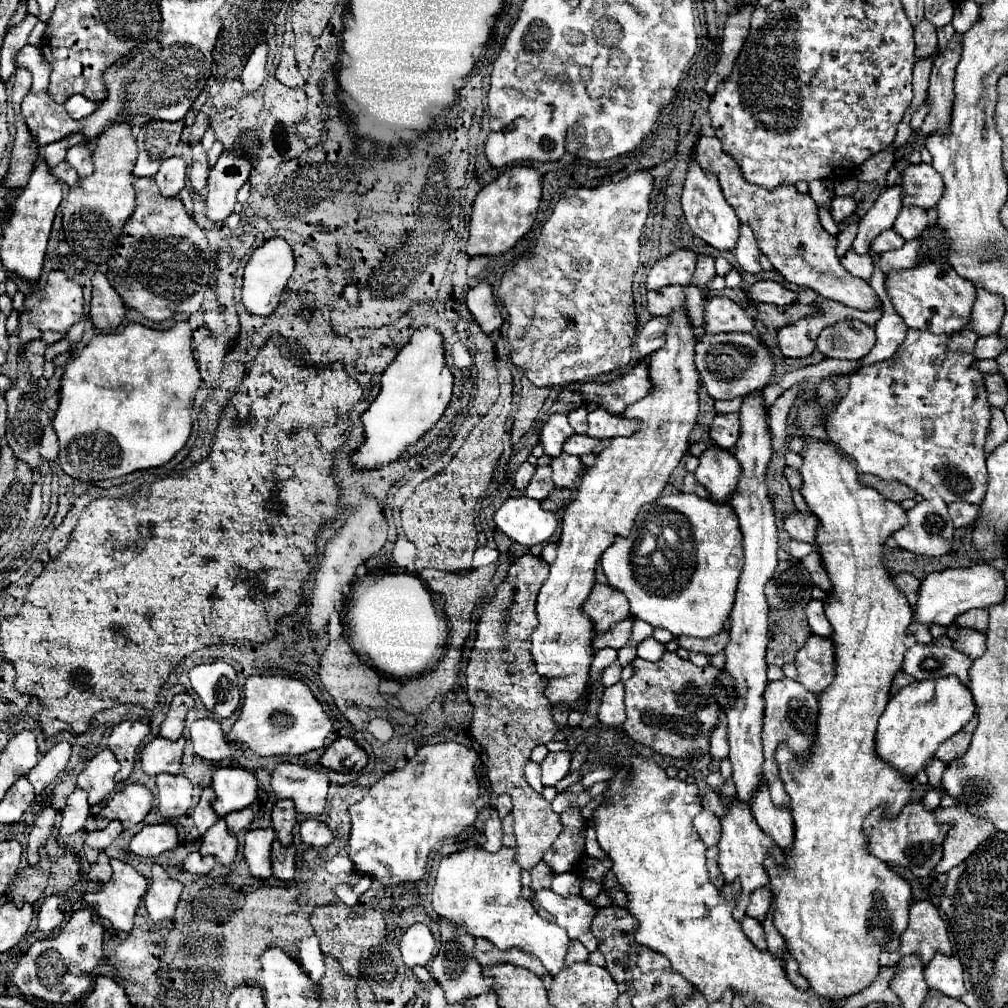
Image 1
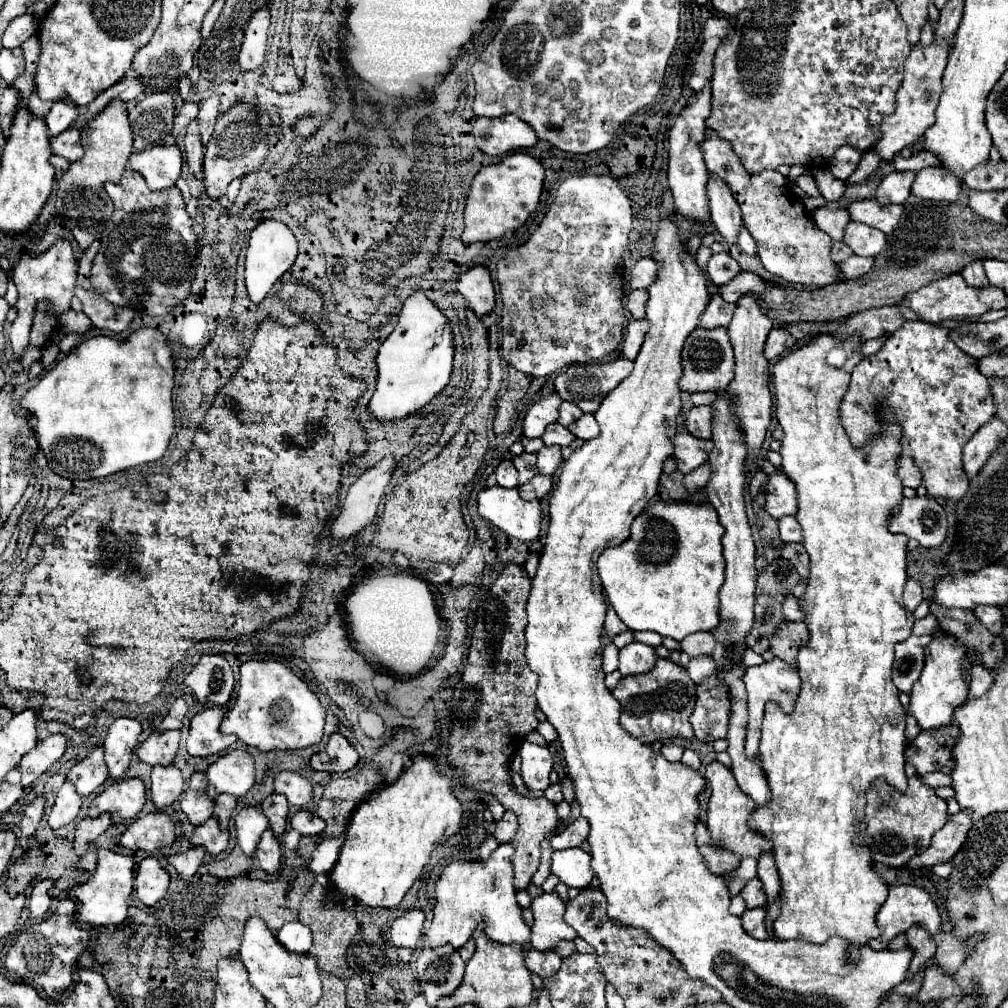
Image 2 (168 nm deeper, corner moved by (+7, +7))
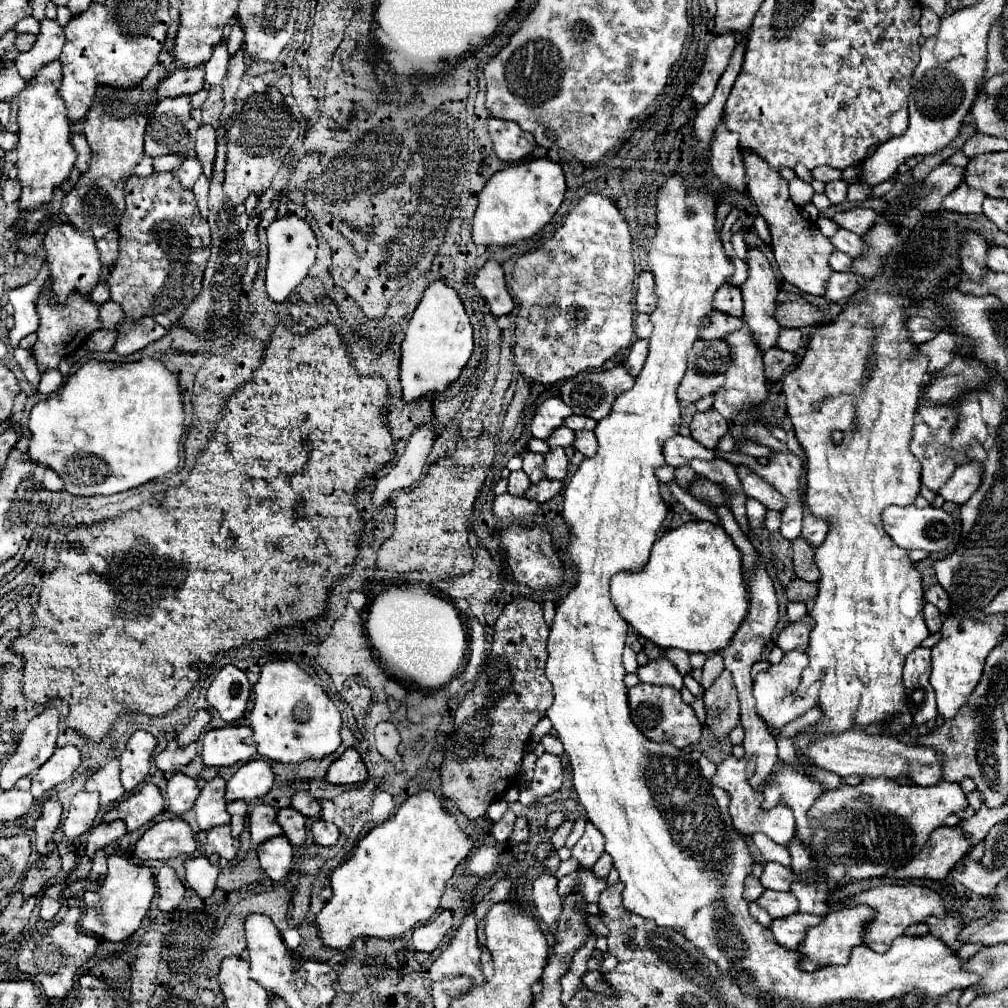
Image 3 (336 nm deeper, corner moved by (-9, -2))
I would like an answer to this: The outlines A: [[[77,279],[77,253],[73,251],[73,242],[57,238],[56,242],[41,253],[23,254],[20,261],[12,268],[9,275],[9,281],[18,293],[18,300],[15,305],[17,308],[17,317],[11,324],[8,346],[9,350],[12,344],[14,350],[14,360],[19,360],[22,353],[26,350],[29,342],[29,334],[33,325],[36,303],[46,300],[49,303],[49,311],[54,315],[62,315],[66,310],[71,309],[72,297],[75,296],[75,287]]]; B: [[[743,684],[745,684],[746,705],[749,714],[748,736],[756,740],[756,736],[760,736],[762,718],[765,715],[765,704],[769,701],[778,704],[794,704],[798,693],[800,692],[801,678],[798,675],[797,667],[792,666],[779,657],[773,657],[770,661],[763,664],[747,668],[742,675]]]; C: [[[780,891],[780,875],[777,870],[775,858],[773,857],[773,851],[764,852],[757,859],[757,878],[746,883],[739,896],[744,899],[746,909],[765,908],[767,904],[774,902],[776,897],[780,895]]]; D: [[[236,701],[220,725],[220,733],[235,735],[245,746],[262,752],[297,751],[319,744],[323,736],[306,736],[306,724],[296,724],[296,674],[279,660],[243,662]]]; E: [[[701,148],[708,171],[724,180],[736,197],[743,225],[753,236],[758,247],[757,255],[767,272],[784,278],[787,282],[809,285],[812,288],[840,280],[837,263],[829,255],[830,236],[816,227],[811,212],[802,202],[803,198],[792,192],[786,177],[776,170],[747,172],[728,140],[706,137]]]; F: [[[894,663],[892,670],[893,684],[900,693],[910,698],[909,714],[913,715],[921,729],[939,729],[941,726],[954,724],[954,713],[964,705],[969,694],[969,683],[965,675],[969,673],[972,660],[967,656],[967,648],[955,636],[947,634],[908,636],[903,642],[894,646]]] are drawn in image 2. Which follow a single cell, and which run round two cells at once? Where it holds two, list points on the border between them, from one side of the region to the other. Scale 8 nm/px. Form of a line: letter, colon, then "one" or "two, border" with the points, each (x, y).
A: one
B: one
C: two, border (757, 876), (761, 881), (767, 903)
D: one
E: one
F: two, border (931, 636), (923, 648), (923, 666), (917, 680), (912, 685), (909, 695)

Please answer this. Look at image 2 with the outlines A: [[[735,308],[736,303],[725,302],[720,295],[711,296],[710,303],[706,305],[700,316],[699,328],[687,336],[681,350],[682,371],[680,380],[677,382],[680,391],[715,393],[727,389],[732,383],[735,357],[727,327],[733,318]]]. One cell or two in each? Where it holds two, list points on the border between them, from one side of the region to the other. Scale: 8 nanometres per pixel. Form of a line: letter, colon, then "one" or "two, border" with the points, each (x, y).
A: two, border (699, 328), (712, 329), (719, 326), (726, 328)

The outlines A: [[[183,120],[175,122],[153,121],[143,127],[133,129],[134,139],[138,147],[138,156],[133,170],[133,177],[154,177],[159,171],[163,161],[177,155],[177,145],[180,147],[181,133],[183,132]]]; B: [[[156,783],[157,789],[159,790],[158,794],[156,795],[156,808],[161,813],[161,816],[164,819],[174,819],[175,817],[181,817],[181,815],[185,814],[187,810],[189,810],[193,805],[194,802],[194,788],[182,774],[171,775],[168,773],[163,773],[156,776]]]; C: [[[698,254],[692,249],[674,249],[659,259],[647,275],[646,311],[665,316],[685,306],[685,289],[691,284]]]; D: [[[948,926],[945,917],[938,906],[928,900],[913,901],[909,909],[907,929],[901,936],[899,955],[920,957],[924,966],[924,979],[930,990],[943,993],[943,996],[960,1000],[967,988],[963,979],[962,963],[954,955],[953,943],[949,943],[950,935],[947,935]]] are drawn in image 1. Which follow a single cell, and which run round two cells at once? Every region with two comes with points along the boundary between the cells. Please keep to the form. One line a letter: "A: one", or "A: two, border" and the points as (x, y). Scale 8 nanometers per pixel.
A: one
B: one
C: two, border (685, 288), (680, 284), (670, 284), (648, 291)
D: two, border (953, 955), (945, 955), (938, 952), (924, 966)

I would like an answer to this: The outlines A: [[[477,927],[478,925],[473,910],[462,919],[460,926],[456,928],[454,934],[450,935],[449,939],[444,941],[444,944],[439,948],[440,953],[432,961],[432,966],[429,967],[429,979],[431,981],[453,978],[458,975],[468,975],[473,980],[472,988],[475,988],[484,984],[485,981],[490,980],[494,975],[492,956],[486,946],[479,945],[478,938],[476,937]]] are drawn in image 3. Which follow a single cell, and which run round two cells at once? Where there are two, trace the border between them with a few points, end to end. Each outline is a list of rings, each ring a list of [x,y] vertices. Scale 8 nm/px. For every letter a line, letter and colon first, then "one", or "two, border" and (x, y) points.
A: two, border (482, 945), (480, 947), (480, 970), (487, 979)

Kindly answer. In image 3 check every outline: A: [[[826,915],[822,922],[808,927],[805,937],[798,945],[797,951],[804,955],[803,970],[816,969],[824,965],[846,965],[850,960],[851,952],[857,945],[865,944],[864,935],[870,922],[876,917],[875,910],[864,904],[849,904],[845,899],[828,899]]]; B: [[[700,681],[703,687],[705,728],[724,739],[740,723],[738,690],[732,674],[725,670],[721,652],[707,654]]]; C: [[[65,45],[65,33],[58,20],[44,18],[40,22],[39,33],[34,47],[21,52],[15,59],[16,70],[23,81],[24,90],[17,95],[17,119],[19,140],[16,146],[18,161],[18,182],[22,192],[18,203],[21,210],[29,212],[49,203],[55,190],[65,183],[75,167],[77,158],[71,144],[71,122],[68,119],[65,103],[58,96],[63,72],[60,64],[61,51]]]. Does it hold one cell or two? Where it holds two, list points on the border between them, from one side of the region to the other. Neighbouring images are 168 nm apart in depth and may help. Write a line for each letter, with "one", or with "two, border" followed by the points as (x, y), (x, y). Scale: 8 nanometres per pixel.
A: one
B: two, border (724, 669), (714, 681), (703, 690)
C: two, border (58, 60), (55, 59), (48, 62), (33, 78), (25, 83)

